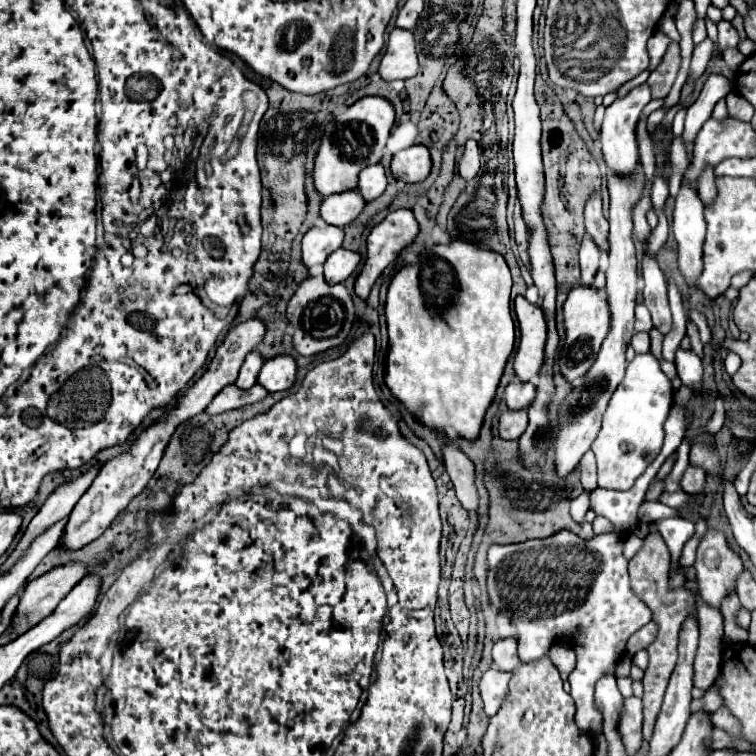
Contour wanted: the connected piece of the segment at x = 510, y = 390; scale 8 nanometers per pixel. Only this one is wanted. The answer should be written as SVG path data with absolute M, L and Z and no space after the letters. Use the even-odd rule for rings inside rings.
M509 383L505 387L505 403L509 409L527 409L535 399L537 387L533 383Z

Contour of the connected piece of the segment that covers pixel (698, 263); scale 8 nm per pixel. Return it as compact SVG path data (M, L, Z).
M681 185L675 199L673 233L679 243L679 271L691 289L695 289L695 283L703 273L703 241L707 229L703 209L697 193L691 187Z

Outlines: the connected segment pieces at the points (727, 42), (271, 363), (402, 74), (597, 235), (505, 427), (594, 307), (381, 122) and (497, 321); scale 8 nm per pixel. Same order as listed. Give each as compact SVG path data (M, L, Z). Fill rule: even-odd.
M721 19L717 23L717 31L719 31L719 37L717 37L717 43L719 43L719 57L723 57L723 51L725 49L733 49L739 45L739 35L737 31L733 29L733 25L725 19Z
M277 355L273 359L267 359L261 373L259 373L259 383L273 391L287 391L293 387L297 375L297 363L291 355Z
M395 27L389 35L389 45L379 65L379 75L385 81L409 79L417 73L417 51L415 51L415 35L413 31Z
M591 193L585 203L585 227L587 235L595 239L595 243L607 251L607 219L601 213L601 195Z
M507 411L499 417L499 435L503 439L519 439L527 429L527 411Z
M577 285L569 291L569 297L563 305L563 313L565 313L565 343L561 347L559 353L559 367L561 373L565 375L567 381L575 381L579 377L583 377L591 365L595 363L595 357L601 349L601 343L605 341L609 327L611 327L611 311L609 311L609 303L607 303L607 295L595 287L585 287L585 285Z
M363 97L357 103L353 103L347 111L337 115L325 127L321 147L315 157L315 171L313 171L315 189L323 197L353 189L359 181L361 169L381 161L381 153L393 123L395 123L395 109L393 103L385 97Z
M451 241L449 245L437 245L437 247L433 247L433 251L421 253L419 261L415 265L405 265L401 271L395 273L395 277L391 279L389 291L387 291L387 301L385 301L385 315L387 315L387 329L389 329L389 355L387 355L385 383L387 383L389 391L393 393L393 397L397 401L401 401L403 407L417 421L421 421L423 425L433 427L437 431L445 431L451 427L453 431L457 431L459 437L463 437L467 441L477 441L479 431L483 427L485 413L495 399L495 391L503 377L505 365L515 349L515 323L513 323L513 315L511 315L511 307L509 307L509 295L511 295L511 273L509 273L505 259L499 253L493 253L487 249L477 249L463 241Z

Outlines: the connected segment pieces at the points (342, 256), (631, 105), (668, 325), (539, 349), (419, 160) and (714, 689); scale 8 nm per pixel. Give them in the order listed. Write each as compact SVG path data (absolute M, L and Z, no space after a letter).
M337 249L325 261L325 281L329 285L343 283L359 265L361 255L349 249Z
M641 83L639 87L631 89L625 97L615 99L607 109L605 109L605 119L603 119L603 127L601 127L601 145L603 145L603 157L607 167L617 173L617 175L627 175L633 173L639 151L637 151L637 141L635 141L635 127L639 121L639 115L643 111L643 107L651 101L651 89L647 83Z
M643 257L643 303L651 311L653 325L667 335L673 329L673 317L667 299L667 281L655 259Z
M523 295L515 297L515 315L519 321L521 339L513 359L513 367L521 381L531 381L543 367L547 325L543 311L537 305L531 305Z
M413 145L393 155L391 173L405 183L419 183L431 171L431 155L425 145Z
M711 685L707 691L705 691L705 695L703 695L703 699L695 699L693 703L691 703L693 707L693 711L699 711L699 709L705 709L705 711L711 711L711 713L715 713L721 705L723 705L723 697L719 695L719 685Z

